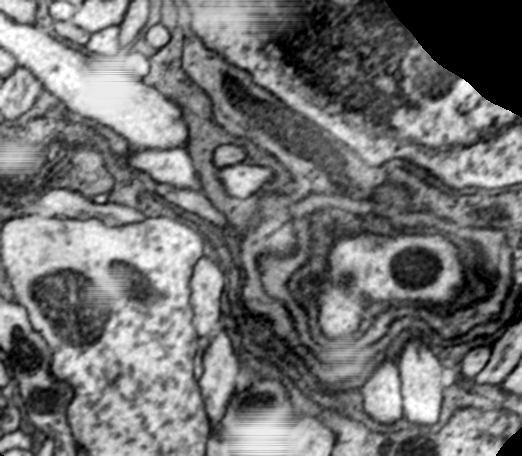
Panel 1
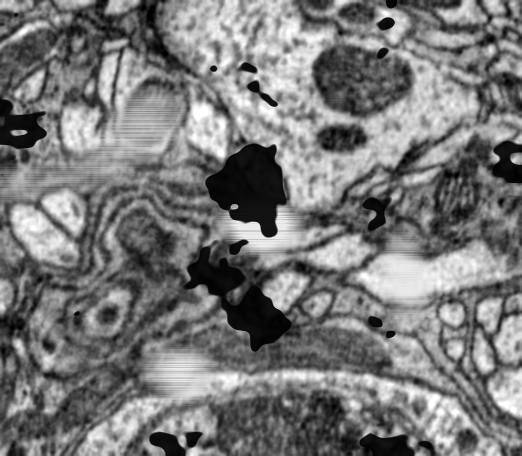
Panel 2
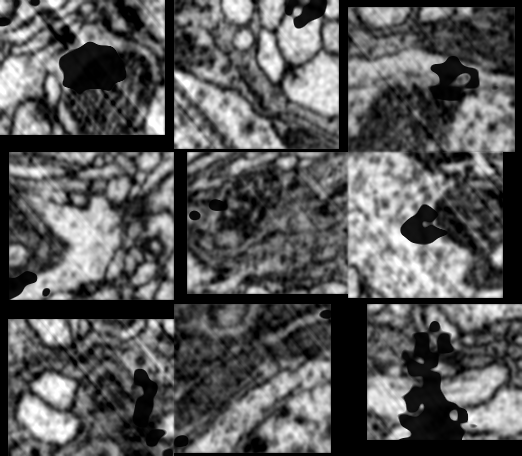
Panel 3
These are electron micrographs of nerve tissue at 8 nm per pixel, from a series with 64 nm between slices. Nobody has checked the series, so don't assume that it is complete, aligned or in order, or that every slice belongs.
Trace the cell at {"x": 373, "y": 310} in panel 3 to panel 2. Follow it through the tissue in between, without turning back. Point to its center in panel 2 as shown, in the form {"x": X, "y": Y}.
{"x": 209, "y": 130}

